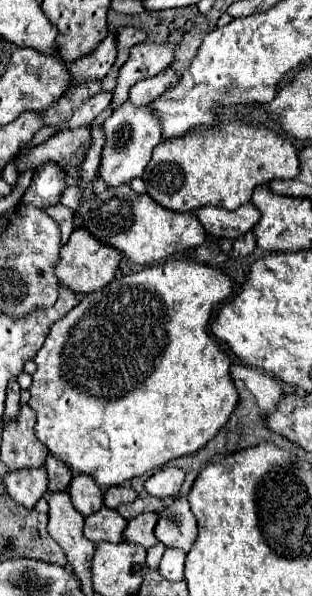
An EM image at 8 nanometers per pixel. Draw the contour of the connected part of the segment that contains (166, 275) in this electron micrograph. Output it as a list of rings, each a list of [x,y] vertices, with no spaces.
[[[170,260],[160,266],[148,266],[140,272],[134,272],[130,276],[118,276],[112,280],[106,288],[96,290],[92,294],[86,294],[82,302],[78,302],[64,318],[56,320],[44,340],[44,346],[34,356],[36,372],[32,374],[32,386],[30,386],[30,400],[28,406],[36,412],[36,438],[48,448],[48,452],[62,460],[72,472],[88,474],[94,478],[94,482],[106,490],[108,486],[120,486],[122,482],[130,482],[136,476],[142,476],[148,470],[162,468],[166,462],[192,454],[200,450],[206,442],[210,442],[218,430],[228,422],[232,410],[238,402],[238,392],[234,388],[234,382],[230,378],[230,358],[218,342],[208,332],[208,322],[212,308],[218,306],[222,300],[226,300],[232,294],[232,280],[224,272],[216,272],[204,264],[194,264],[186,260]]]

